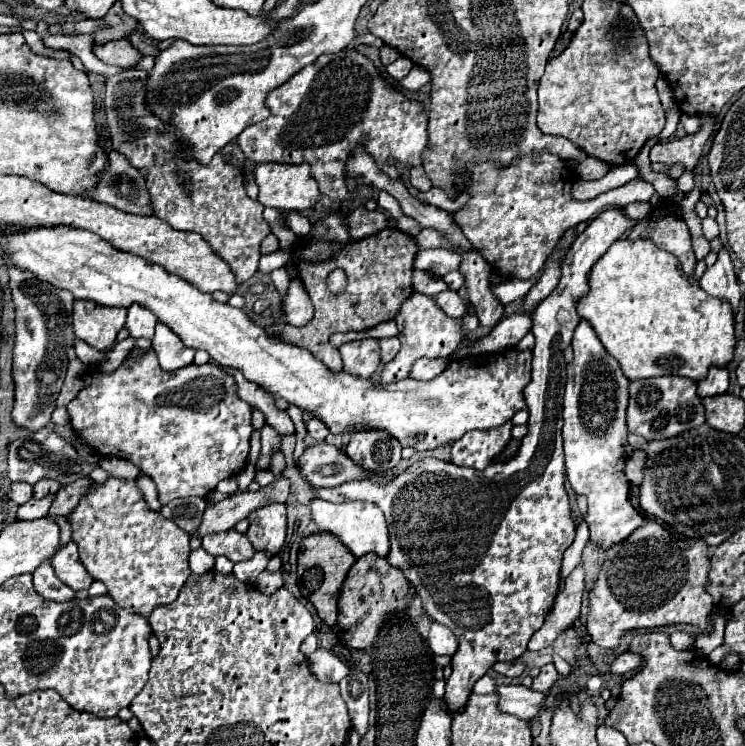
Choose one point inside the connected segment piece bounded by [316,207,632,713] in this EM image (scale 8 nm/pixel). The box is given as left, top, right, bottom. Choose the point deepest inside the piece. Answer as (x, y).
(483, 548)

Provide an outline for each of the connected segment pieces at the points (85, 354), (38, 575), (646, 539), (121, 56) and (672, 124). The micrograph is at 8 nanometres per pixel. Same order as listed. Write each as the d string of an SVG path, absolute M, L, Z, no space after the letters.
M76 339L76 343L74 343L74 351L76 351L78 359L80 359L84 365L96 365L96 363L104 361L104 359L106 359L106 353L108 353L108 351L94 351L94 349L88 347L86 343L82 343L80 339Z
M44 561L36 571L34 571L34 589L50 601L65 602L76 599L76 591L64 585L62 581L56 579L50 561Z
M646 521L634 535L604 553L602 571L590 593L586 629L592 641L612 649L628 629L674 623L690 623L702 627L704 633L712 633L708 617L714 603L706 593L708 567L708 545L702 539L676 539L658 521Z
M128 39L110 41L110 43L104 43L104 45L94 45L94 53L104 63L116 65L116 67L122 67L122 69L136 67L144 57Z
M672 109L672 111L666 115L666 127L664 127L664 131L660 133L660 139L666 139L666 137L670 137L670 135L676 131L678 119L680 119L680 111L678 111L678 109Z

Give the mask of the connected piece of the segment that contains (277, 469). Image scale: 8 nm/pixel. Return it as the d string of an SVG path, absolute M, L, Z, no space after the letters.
M274 451L272 459L270 459L270 473L276 475L276 477L280 477L282 471L284 471L284 467L286 467L286 461L284 461L282 451Z

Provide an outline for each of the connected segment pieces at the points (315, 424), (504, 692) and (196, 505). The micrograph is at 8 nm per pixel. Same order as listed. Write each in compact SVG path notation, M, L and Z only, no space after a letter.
M317 417L311 419L306 426L308 435L319 441L324 441L329 435L329 429Z
M498 685L496 693L500 695L500 709L504 713L516 715L526 721L540 717L546 701L546 695L524 685Z
M186 497L186 499L174 499L166 503L160 513L164 519L172 519L186 533L194 533L202 519L204 509L206 509L206 499Z

